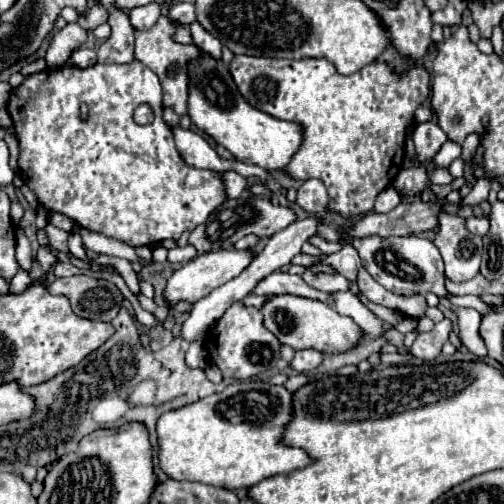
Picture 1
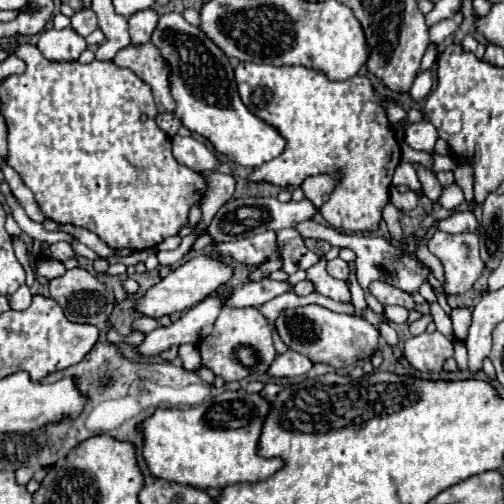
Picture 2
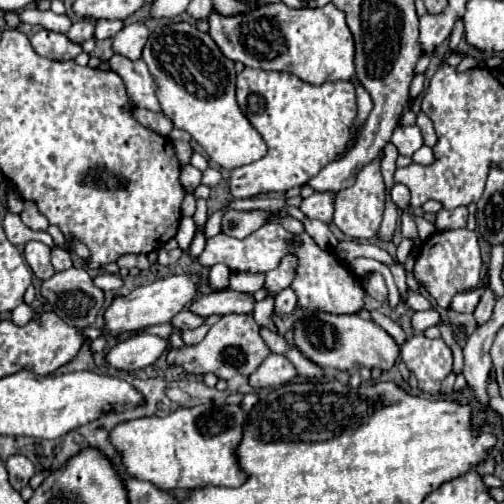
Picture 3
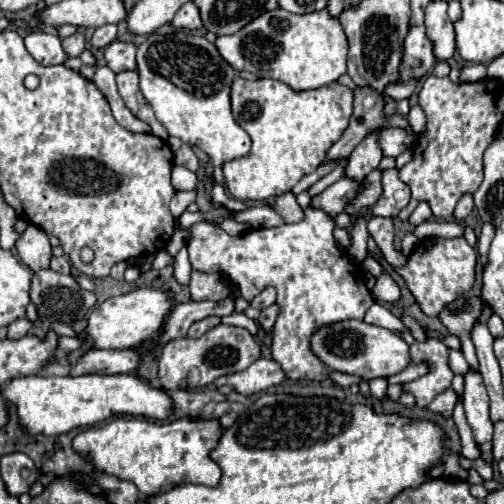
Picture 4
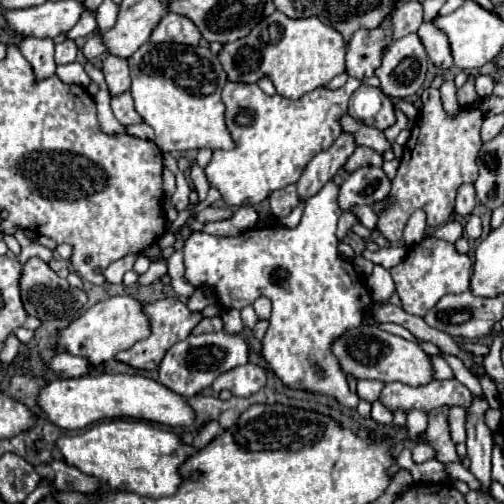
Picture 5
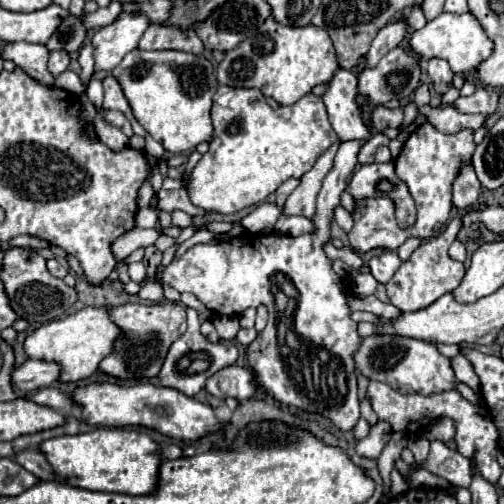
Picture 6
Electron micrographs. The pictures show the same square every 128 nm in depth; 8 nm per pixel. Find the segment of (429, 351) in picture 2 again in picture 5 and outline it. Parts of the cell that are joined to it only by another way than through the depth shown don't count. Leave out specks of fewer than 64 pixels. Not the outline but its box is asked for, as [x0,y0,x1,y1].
[380,378,472,412]

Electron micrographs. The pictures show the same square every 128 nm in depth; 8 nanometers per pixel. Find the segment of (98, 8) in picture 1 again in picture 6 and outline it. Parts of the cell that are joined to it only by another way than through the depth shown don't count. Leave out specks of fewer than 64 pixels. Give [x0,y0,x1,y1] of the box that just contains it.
[48,50,70,76]

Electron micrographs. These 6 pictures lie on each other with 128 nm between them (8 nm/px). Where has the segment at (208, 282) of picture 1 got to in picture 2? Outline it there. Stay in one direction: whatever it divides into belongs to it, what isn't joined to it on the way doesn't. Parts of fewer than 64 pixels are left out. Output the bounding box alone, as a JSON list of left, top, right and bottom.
[136,256,234,318]

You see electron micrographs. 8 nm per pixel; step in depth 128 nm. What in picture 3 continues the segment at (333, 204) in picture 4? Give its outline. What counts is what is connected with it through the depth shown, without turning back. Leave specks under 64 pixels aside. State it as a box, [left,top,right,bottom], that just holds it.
[300,192,334,224]

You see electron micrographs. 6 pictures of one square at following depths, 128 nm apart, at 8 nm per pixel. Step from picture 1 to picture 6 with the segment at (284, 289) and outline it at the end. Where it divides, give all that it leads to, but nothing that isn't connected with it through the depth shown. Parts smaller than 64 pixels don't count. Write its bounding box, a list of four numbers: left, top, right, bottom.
[100,302,186,380]

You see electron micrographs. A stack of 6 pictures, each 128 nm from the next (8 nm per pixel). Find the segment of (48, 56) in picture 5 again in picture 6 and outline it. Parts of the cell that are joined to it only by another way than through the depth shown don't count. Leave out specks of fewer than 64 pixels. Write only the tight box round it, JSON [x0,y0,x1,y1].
[2,42,54,86]

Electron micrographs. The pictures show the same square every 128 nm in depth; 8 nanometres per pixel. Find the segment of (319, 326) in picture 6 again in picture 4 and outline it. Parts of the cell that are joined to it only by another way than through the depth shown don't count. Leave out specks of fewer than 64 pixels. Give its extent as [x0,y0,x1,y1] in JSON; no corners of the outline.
[188,208,374,380]

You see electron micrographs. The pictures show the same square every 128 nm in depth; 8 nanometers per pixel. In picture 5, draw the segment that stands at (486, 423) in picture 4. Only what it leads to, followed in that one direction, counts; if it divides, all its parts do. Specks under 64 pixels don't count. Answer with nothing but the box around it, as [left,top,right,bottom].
[466,396,492,492]

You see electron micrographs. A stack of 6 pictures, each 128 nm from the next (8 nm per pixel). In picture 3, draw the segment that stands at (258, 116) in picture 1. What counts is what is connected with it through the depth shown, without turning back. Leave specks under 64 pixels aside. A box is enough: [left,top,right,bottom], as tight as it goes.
[142,22,268,168]

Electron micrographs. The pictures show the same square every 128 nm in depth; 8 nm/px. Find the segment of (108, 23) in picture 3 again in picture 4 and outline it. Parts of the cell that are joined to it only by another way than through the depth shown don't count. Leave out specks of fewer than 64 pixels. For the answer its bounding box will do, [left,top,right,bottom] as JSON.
[90,24,116,48]

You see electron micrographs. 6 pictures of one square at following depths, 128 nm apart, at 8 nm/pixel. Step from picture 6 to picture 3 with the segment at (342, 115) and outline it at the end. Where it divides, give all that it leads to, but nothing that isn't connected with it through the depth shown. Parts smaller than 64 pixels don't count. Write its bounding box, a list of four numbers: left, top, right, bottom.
[390,126,424,156]

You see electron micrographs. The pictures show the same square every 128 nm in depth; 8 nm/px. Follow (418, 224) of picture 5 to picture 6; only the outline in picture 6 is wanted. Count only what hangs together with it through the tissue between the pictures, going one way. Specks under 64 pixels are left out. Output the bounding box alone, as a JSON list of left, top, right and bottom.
[398,236,420,260]

